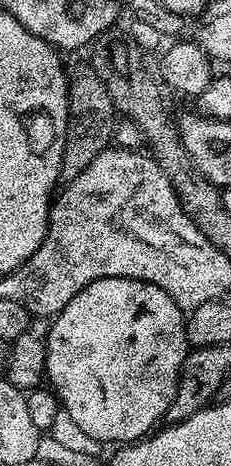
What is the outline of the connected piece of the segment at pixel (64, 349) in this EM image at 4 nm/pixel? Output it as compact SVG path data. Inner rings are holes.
M102 278L90 282L90 286L86 286L78 294L74 294L74 298L70 298L67 306L51 321L52 329L46 332L46 343L48 345L46 350L46 380L60 400L63 415L65 417L69 416L92 440L135 442L147 437L167 417L170 402L174 402L174 394L178 390L180 367L190 351L188 335L184 329L185 319L185 309L179 308L174 302L174 298L170 298L170 294L166 294L166 290L158 290L158 286L147 284L141 280Z

